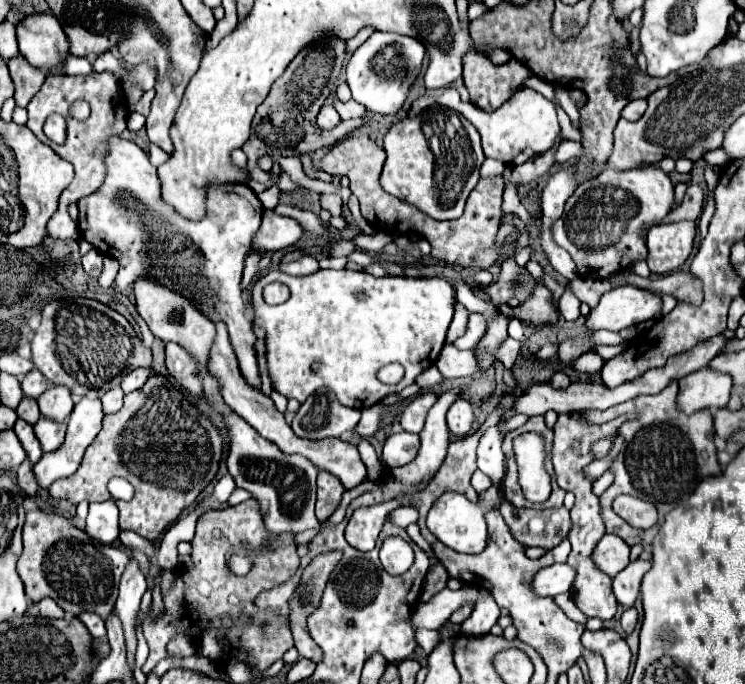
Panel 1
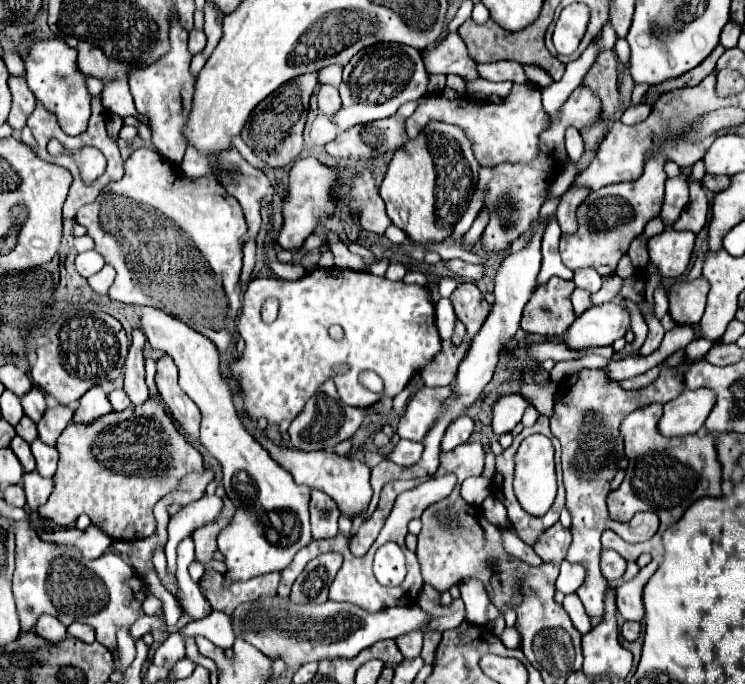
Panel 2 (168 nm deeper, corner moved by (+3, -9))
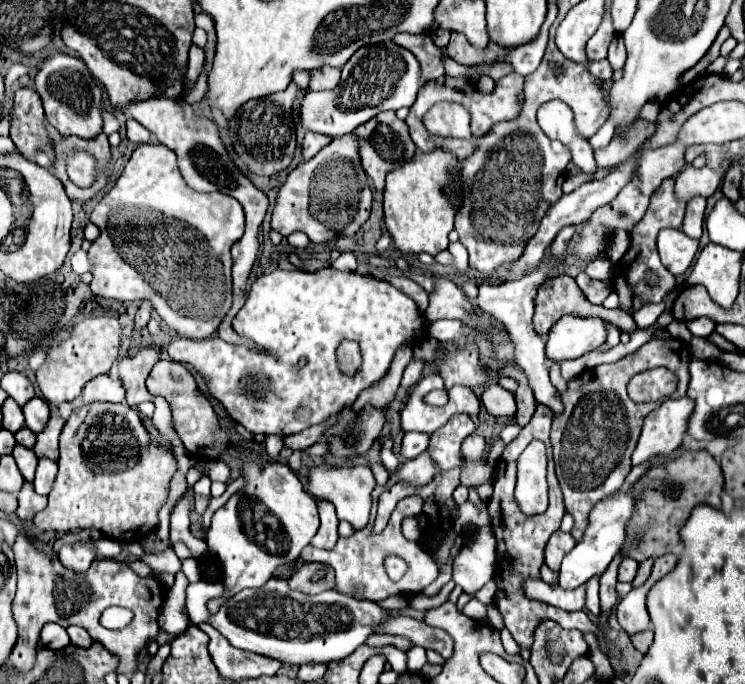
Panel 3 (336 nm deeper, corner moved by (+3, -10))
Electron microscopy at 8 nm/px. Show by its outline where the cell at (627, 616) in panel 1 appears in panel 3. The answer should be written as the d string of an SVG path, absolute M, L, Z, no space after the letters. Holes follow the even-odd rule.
M652 630L636 632L636 634L632 634L632 636L630 636L630 640L632 640L632 646L634 646L636 650L640 650L642 654L644 654L644 652L646 652L646 648L652 644L652 638L654 638L654 632L652 632Z

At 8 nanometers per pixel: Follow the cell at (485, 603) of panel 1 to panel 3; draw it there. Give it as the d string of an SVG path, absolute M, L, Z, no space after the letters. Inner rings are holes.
M490 526L476 530L476 540L460 552L454 560L454 582L462 586L466 594L474 594L494 576L496 564L496 538Z

